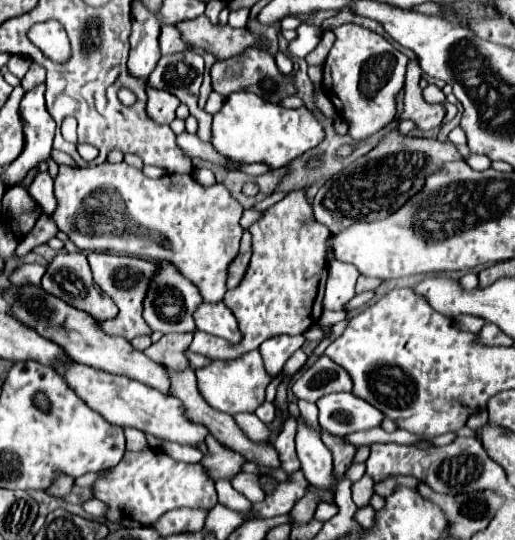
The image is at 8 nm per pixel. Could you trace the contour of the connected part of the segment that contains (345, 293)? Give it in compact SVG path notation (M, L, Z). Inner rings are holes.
M338 259L330 261L330 275L326 283L326 297L324 297L324 309L342 311L344 305L354 297L354 285L360 273L356 273L356 267Z

